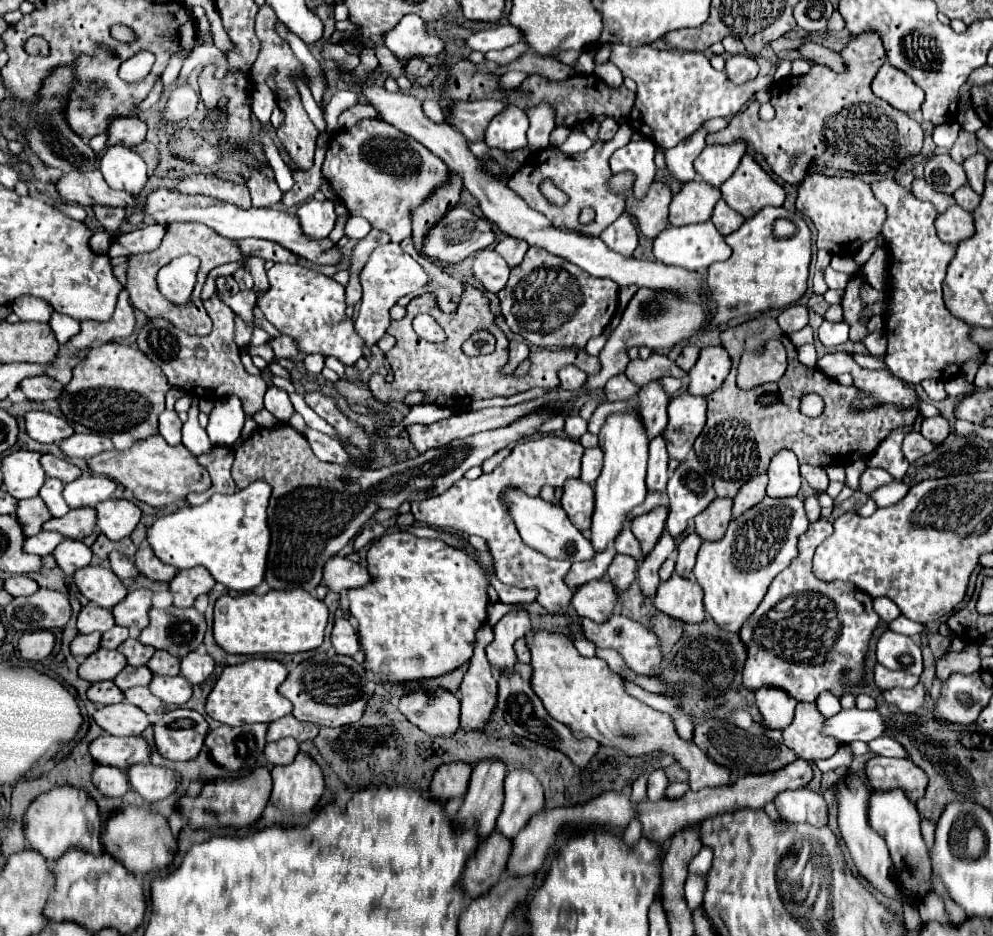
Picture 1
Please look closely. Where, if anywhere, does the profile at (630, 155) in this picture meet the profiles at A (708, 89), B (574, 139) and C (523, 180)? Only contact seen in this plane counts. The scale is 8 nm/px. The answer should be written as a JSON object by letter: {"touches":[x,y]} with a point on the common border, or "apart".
{"A":{"touches":[650,139]},"B":"apart","C":{"touches":[612,154]}}

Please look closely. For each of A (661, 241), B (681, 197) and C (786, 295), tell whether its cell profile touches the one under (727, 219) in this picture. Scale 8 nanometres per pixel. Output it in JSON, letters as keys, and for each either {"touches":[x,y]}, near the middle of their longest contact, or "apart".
{"A":{"touches":[716,228]},"B":{"touches":[714,208]},"C":{"touches":[735,229]}}

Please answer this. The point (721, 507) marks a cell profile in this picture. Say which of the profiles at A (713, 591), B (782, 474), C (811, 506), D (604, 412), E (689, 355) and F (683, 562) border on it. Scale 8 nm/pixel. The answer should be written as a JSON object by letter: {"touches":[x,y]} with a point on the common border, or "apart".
{"A":{"touches":[722,536]},"B":"apart","C":"apart","D":"apart","E":"apart","F":{"touches":[698,535]}}

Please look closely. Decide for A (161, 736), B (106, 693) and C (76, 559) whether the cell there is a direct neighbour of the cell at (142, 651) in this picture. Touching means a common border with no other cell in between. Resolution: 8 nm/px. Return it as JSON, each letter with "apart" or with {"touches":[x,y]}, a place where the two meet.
{"A":"apart","B":"apart","C":"apart"}

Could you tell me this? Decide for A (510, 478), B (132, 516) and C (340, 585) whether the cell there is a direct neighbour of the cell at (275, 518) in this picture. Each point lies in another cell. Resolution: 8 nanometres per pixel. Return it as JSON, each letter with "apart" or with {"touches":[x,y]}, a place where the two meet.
{"A":{"touches":[438,494]},"B":"apart","C":{"touches":[325,565]}}

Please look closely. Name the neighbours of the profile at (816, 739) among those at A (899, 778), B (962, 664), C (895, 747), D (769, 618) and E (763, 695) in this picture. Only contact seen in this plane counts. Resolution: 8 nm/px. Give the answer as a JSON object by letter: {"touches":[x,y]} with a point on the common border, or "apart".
{"A":"apart","B":"apart","C":"apart","D":{"touches":[806,702]},"E":{"touches":[792,718]}}

